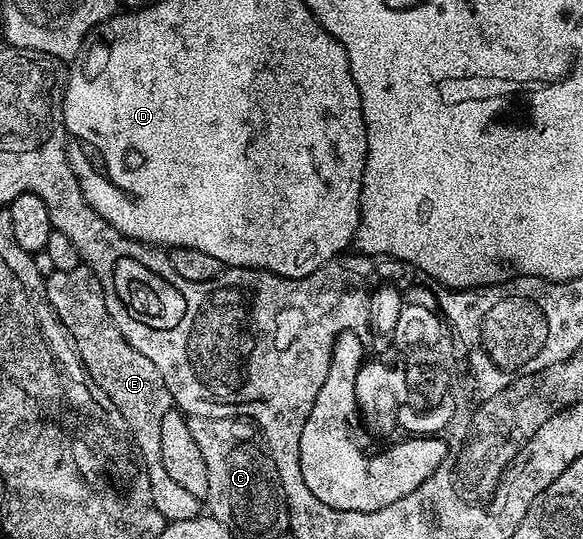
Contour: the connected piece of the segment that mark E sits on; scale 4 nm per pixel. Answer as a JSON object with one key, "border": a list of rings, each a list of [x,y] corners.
{"border":[[[86,265],[53,271],[47,276],[44,288],[54,313],[68,330],[68,337],[76,346],[88,376],[96,382],[98,389],[102,389],[102,393],[106,393],[106,397],[110,397],[110,401],[114,401],[114,409],[122,413],[132,435],[132,446],[148,475],[150,497],[154,497],[158,513],[162,513],[169,523],[190,521],[201,515],[201,500],[186,493],[186,489],[182,489],[182,485],[166,473],[166,465],[162,465],[162,417],[166,417],[166,413],[174,407],[170,389],[166,389],[166,381],[162,381],[162,373],[154,369],[154,361],[142,357],[142,353],[138,353],[138,349],[122,337],[118,325],[114,325],[104,304],[104,290],[96,274]]]}

